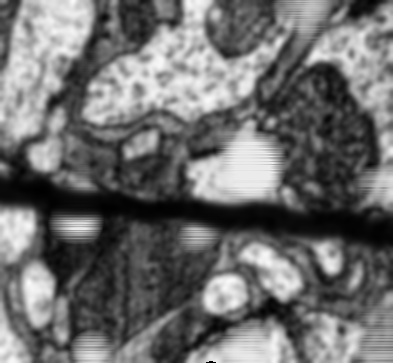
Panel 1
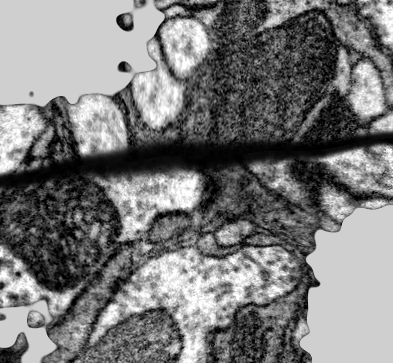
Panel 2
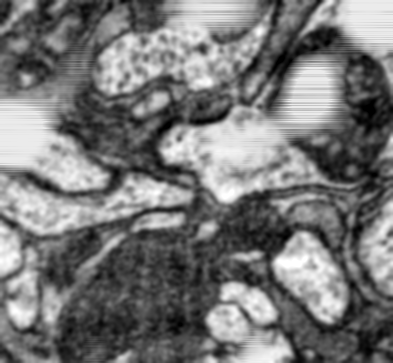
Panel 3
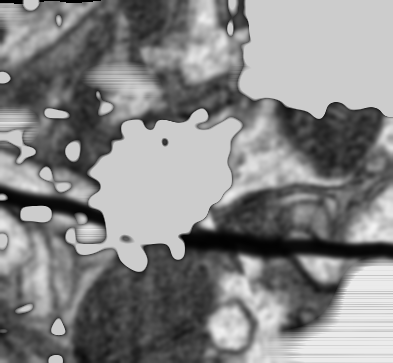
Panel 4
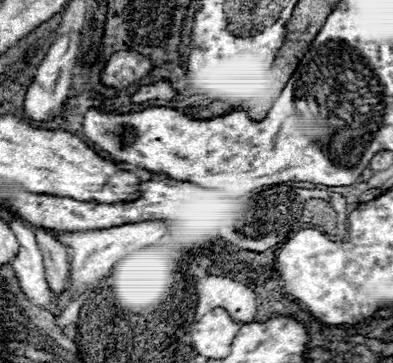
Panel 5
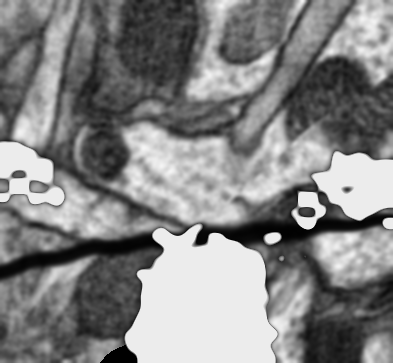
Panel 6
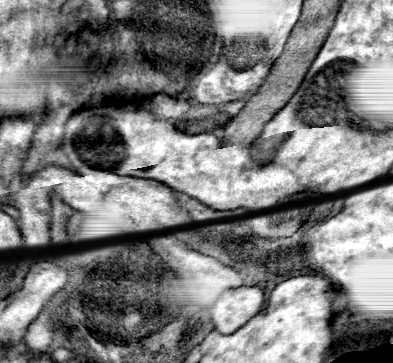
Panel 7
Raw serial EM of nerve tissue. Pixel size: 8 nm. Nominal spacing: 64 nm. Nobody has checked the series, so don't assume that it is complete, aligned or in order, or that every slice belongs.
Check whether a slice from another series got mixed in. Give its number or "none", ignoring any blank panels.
none

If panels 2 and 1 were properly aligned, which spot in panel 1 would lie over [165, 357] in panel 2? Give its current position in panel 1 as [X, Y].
[225, 8]

